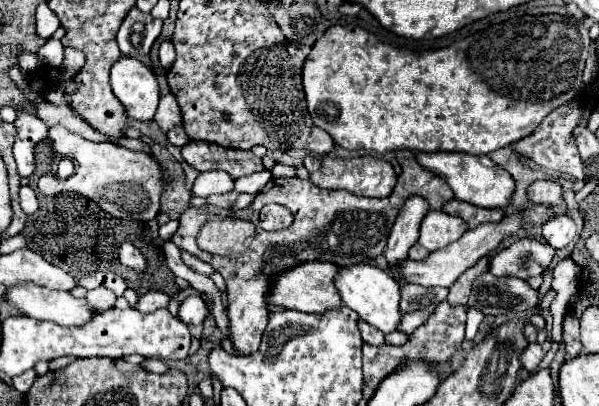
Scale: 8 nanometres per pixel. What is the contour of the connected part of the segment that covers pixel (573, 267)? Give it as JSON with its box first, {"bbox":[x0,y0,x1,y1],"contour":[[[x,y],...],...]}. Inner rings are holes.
{"bbox":[549,258,581,344],"contour":[[[563,258],[553,268],[553,292],[555,292],[555,298],[553,298],[551,306],[549,306],[549,310],[553,314],[552,337],[558,344],[562,341],[563,316],[567,312],[567,304],[569,304],[571,296],[579,288],[579,280],[581,280],[581,268],[571,258]]]}

